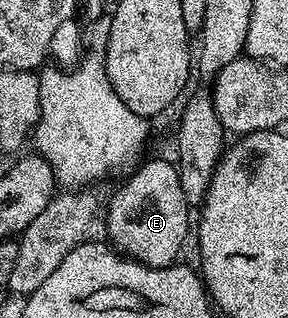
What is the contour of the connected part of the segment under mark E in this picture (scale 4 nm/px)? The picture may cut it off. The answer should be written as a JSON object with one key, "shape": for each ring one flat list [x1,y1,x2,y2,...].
{"shape":[[168,159,150,160,142,164,126,180,126,185,110,200,110,209,105,209,104,224,109,243,121,255,147,264,149,268,166,268,175,263,182,252,186,231,191,231,192,208,186,203,180,188,180,178,175,165]]}

